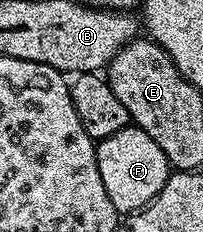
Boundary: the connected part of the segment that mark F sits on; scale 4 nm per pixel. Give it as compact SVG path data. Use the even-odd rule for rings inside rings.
M134 125L113 133L113 137L98 140L95 156L105 193L109 193L109 201L113 201L116 212L119 213L140 211L149 201L153 201L153 197L161 193L173 170L165 153L161 153L161 145L157 145L157 141L149 137L149 133Z

